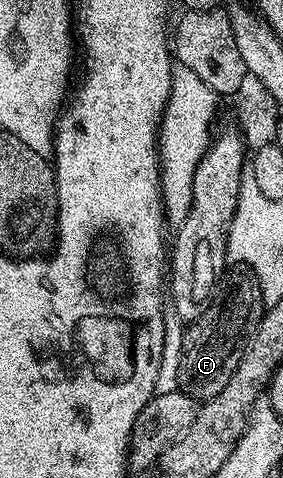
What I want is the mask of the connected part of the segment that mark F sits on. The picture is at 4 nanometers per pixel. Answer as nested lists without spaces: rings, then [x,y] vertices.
[[[243,265],[225,270],[212,288],[208,308],[183,328],[178,360],[179,390],[197,401],[218,397],[226,389],[226,381],[234,377],[234,369],[238,369],[238,361],[242,361],[242,353],[265,310],[266,300],[256,274]]]

